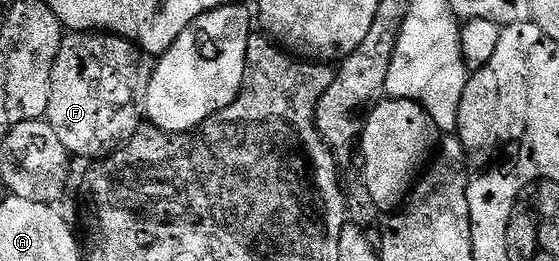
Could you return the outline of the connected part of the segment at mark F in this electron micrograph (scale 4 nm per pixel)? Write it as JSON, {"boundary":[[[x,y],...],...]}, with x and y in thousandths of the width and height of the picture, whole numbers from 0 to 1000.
{"boundary":[[[131,119],[111,138],[106,211],[91,272],[91,379],[84,460],[91,487],[98,487],[98,517],[106,517],[106,536],[113,544],[113,563],[120,563],[125,594],[157,609],[193,602],[245,506],[256,464],[259,368],[275,245],[275,207],[250,188],[225,142],[186,119]]]}

